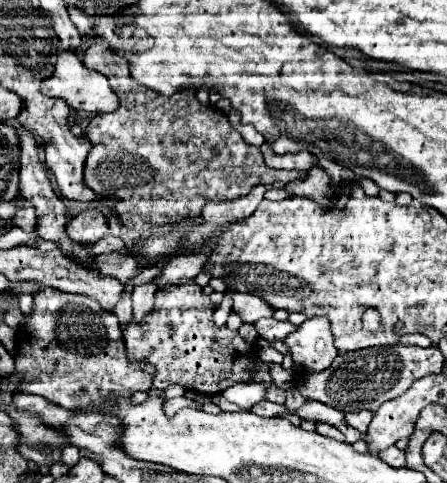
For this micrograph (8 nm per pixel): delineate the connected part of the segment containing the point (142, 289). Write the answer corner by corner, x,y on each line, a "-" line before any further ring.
153,282
135,286
135,290
133,290
133,320
137,324
143,322
145,316
153,310
155,292
157,292
157,286
153,286

